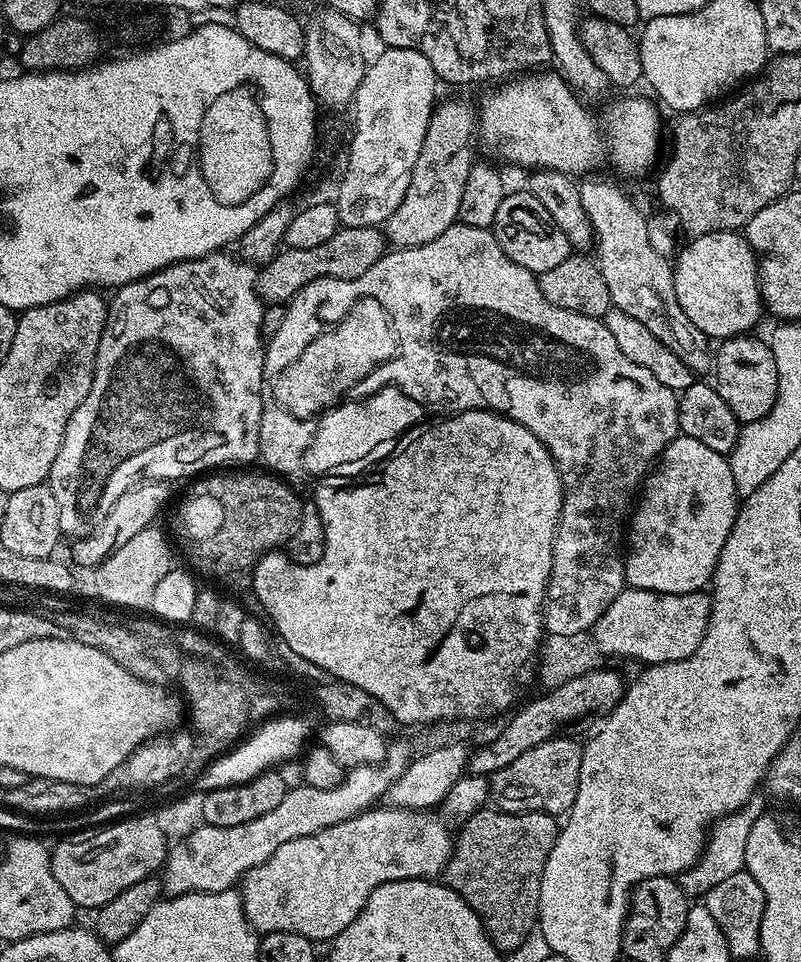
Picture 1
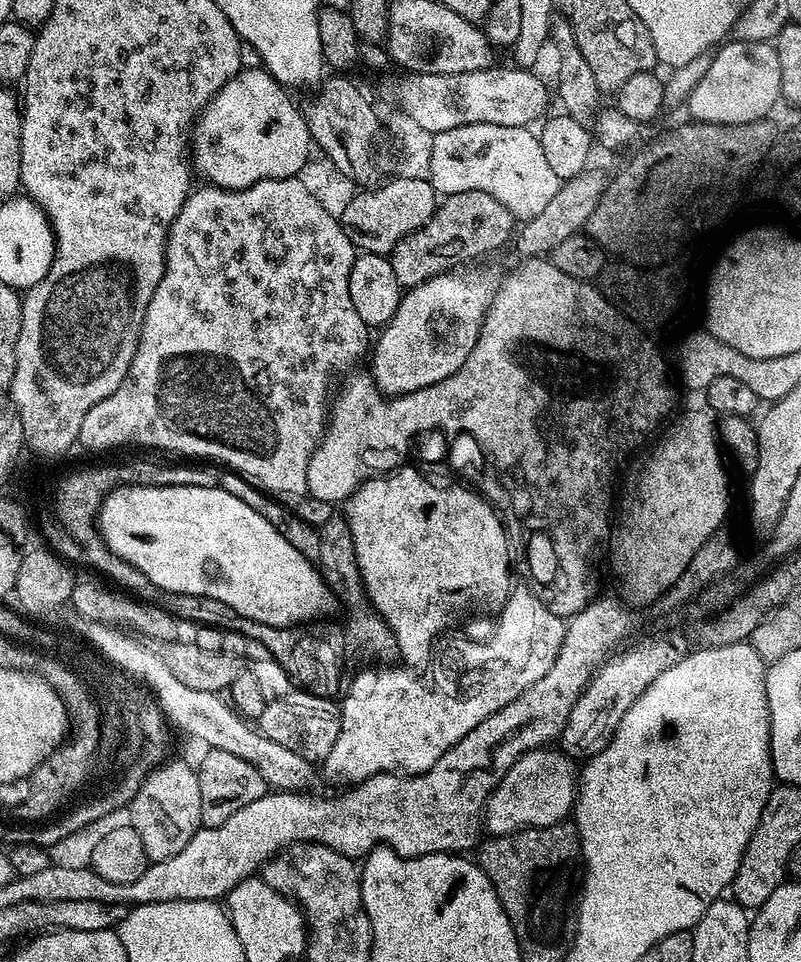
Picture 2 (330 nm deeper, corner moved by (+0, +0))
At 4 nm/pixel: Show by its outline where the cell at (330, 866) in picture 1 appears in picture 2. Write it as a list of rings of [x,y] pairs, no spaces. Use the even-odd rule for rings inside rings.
[[[537,750],[522,756],[484,804],[482,824],[492,836],[505,836],[518,828],[550,828],[561,823],[564,815],[573,811],[578,787],[578,768],[564,752]],[[575,765],[575,766],[574,766]]]

